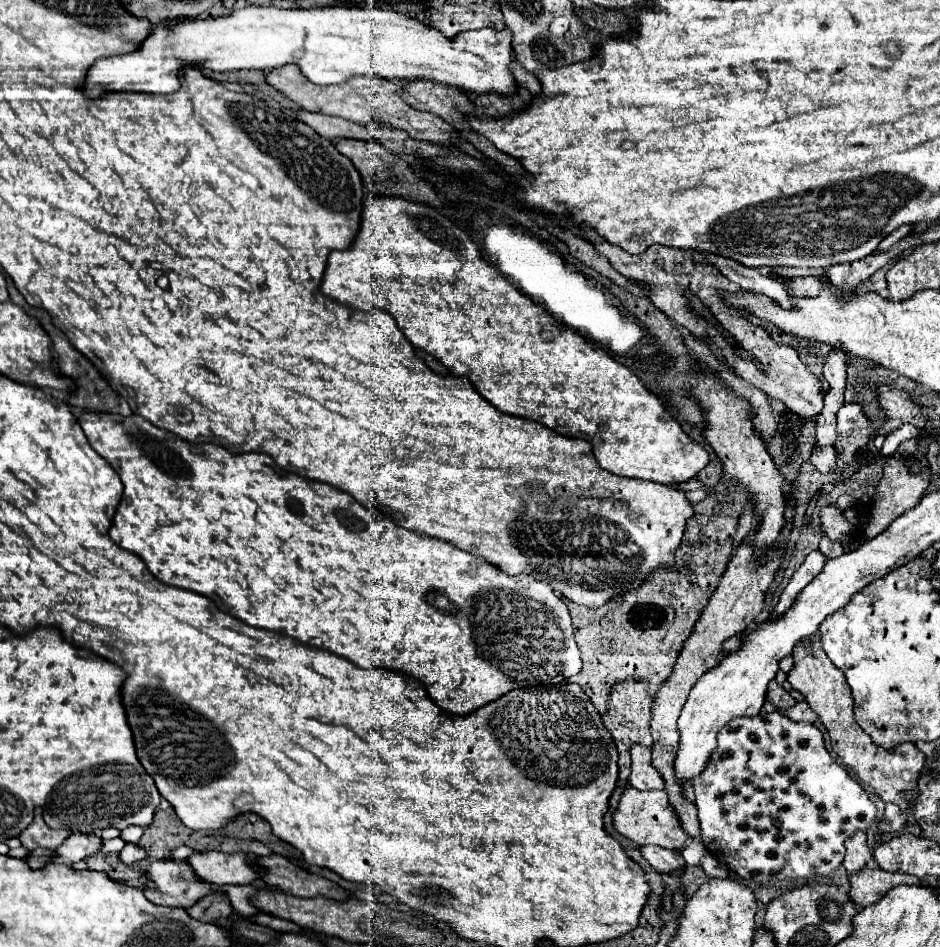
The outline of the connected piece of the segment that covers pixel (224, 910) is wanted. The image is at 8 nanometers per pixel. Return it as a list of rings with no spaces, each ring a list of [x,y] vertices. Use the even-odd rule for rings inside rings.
[[[210,892],[202,900],[198,900],[188,910],[188,914],[200,922],[220,922],[220,920],[228,920],[234,914],[234,910],[232,906],[228,906],[228,898],[224,894]]]

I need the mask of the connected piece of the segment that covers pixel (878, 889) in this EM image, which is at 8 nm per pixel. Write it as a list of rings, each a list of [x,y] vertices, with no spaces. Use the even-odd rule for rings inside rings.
[[[866,866],[858,874],[852,874],[850,884],[852,884],[850,898],[858,906],[876,904],[888,890],[892,890],[894,886],[900,886],[900,884],[924,886],[924,882],[920,878],[916,878],[916,876],[886,872],[886,870],[878,868],[878,866]]]

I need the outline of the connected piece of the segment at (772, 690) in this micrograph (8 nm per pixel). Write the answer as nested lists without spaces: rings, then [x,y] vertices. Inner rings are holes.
[[[772,680],[772,682],[768,684],[766,700],[772,702],[776,708],[782,708],[782,710],[788,710],[788,708],[792,708],[792,706],[796,704],[796,700],[794,700],[782,686],[776,684],[776,680]]]

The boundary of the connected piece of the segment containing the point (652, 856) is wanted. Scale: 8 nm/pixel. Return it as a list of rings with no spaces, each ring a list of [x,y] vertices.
[[[644,846],[640,848],[640,852],[650,862],[650,866],[662,874],[670,874],[686,866],[686,860],[682,858],[680,850],[666,850],[662,846]]]

